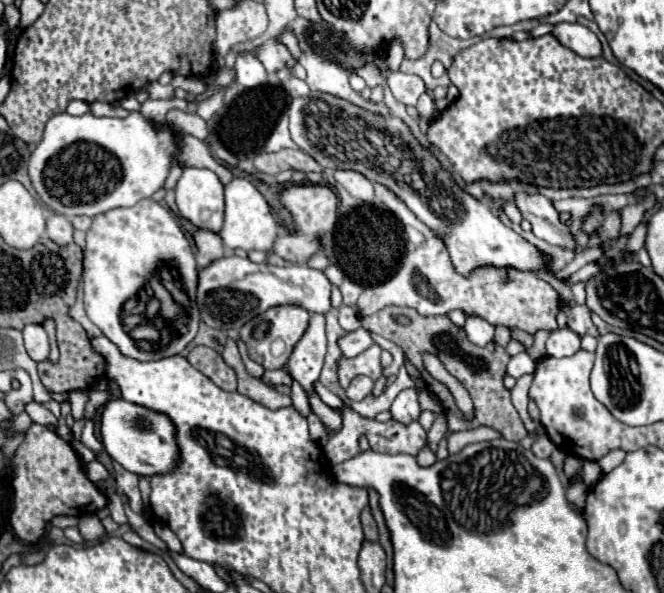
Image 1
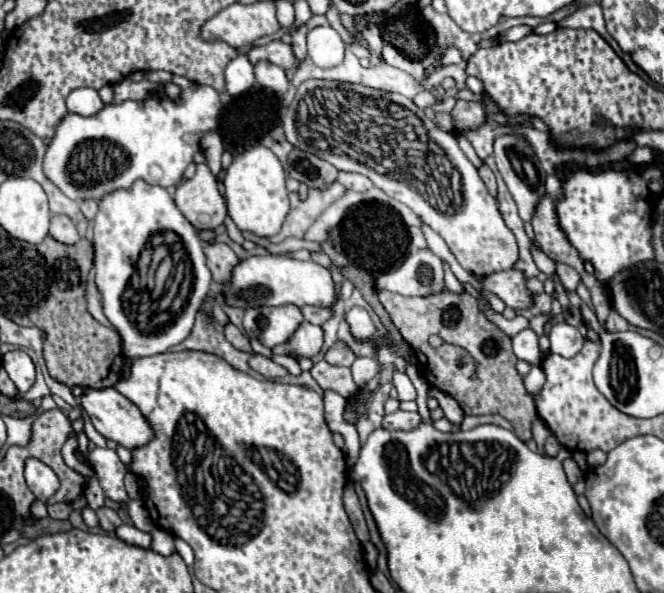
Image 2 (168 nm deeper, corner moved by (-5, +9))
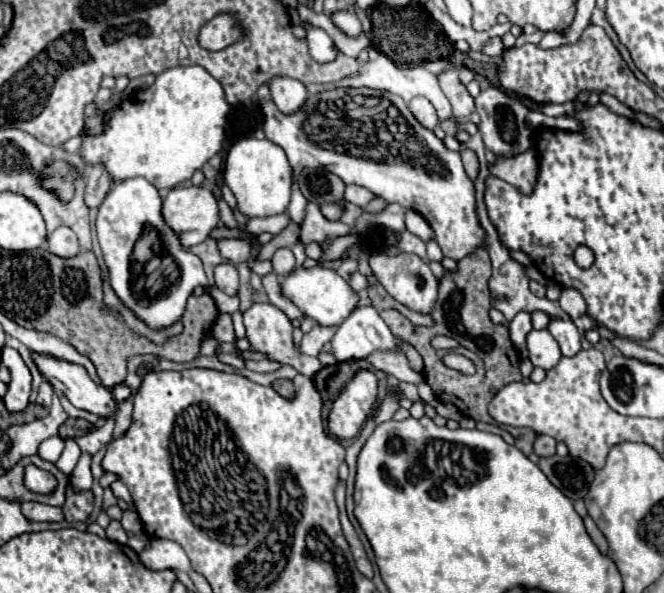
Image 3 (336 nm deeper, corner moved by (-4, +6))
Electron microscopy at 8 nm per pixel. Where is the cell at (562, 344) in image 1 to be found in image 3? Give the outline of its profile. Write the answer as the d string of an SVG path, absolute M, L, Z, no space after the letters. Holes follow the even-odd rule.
M552 319L548 325L548 331L558 341L564 357L574 357L580 351L580 333L572 321Z

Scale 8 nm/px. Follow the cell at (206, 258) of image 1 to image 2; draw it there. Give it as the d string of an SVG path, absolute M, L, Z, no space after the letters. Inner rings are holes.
M211 242L205 246L205 256L207 256L207 266L213 274L213 280L217 284L225 284L231 276L231 270L233 266L237 264L237 256L235 252L227 246L227 244L221 244L221 242Z

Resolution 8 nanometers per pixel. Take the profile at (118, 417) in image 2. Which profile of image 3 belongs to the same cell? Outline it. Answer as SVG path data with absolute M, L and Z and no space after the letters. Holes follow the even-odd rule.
M32 353L32 361L36 363L40 375L74 407L86 409L100 417L114 415L112 395L102 385L94 383L82 365L36 353Z

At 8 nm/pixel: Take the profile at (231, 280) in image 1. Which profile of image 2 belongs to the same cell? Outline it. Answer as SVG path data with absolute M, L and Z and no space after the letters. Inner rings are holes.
M265 254L239 260L231 278L221 290L225 304L231 308L259 308L259 306L329 306L335 298L335 284L331 272L313 260L295 260L291 256Z

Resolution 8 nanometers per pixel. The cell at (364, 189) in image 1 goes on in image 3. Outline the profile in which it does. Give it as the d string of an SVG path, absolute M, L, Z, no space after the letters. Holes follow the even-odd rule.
M346 185L346 201L358 205L358 207L366 207L376 195L372 195L372 191L368 191L366 187L360 185Z

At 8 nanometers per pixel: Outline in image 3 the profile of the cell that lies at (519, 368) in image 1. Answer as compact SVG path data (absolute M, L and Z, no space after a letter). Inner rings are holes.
M520 311L520 313L510 321L508 329L510 329L510 339L512 339L514 347L520 351L522 357L526 357L526 355L528 355L528 351L526 351L526 335L528 335L530 329L532 329L530 313L528 313L528 311Z

